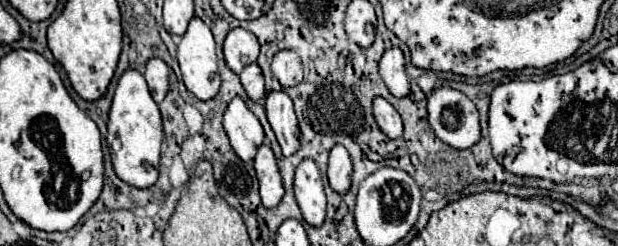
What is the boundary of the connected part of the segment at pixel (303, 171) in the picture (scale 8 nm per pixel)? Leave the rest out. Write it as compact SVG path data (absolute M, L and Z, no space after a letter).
M302 160L294 176L294 196L310 226L322 226L326 218L326 194L320 170L312 160Z

